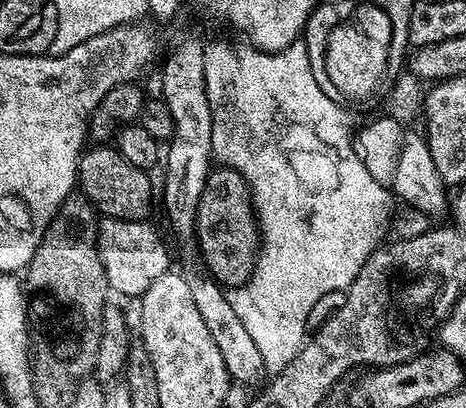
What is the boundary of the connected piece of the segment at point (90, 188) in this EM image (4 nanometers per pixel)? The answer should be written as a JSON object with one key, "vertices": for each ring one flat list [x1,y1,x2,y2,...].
{"vertices":[[92,147,82,152,81,160,77,162,77,185,80,192,92,203,102,218,114,221,139,221,146,220,151,211,151,205,155,203,155,185,146,170,143,170,133,163,129,163,116,147]]}

